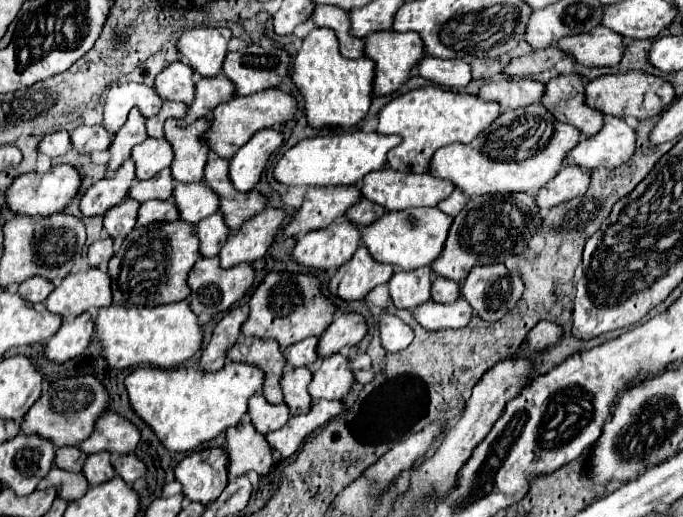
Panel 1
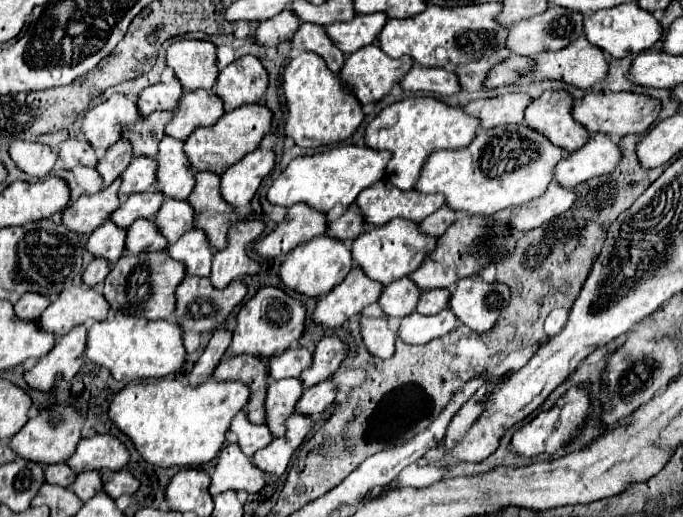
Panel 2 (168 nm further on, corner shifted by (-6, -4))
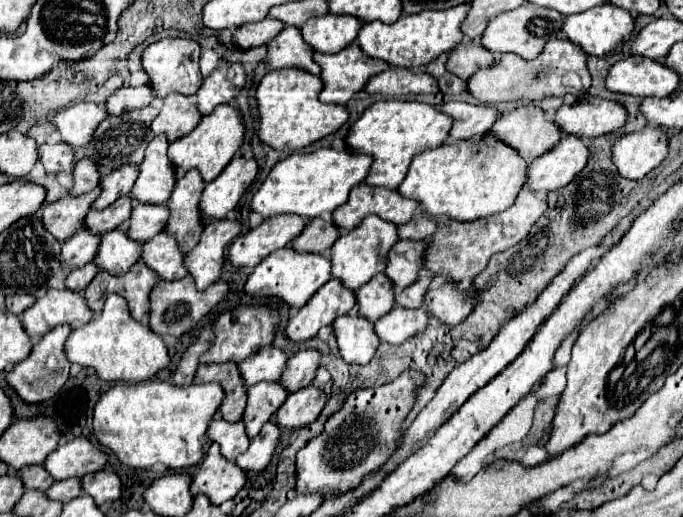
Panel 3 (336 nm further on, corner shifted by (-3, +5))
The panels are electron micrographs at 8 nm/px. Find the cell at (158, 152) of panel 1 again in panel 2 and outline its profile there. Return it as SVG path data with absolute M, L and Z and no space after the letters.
M139 157L129 163L129 167L121 173L119 197L129 197L133 193L149 191L157 177L157 161L149 157Z

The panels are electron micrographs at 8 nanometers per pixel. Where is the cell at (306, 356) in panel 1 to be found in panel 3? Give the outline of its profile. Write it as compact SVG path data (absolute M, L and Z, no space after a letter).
M266 346L264 350L258 350L252 358L246 358L240 362L240 374L244 378L246 386L252 386L256 382L268 382L278 380L284 372L288 362L288 354L276 346Z

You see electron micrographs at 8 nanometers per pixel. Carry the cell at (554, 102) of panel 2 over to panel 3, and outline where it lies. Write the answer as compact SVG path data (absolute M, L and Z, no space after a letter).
M518 104L512 112L502 114L492 126L496 138L522 150L524 158L536 158L556 146L562 138L560 126L546 118L536 104Z

